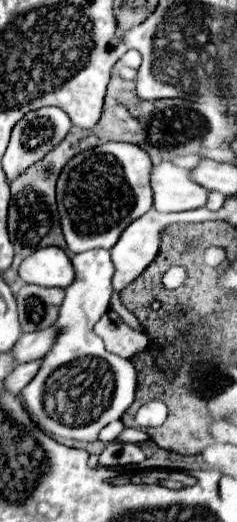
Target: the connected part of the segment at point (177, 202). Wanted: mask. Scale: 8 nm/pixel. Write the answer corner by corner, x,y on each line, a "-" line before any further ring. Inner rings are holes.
170,161
152,167
150,185
154,191
154,209
164,213
198,209
208,197
208,189
196,185
188,169
180,169

